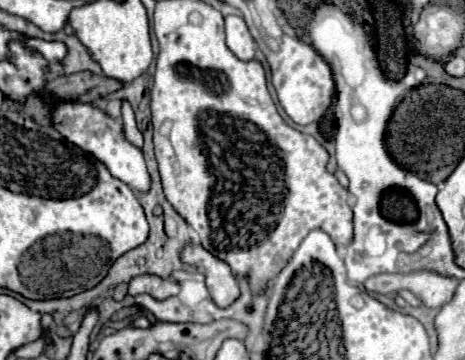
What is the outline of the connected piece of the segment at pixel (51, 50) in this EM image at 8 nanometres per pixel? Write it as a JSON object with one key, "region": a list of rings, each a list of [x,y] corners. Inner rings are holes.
{"region":[[[26,39],[28,49],[38,49],[52,65],[52,71],[60,71],[60,59],[66,55],[66,47],[62,43],[48,43],[42,39]]]}

